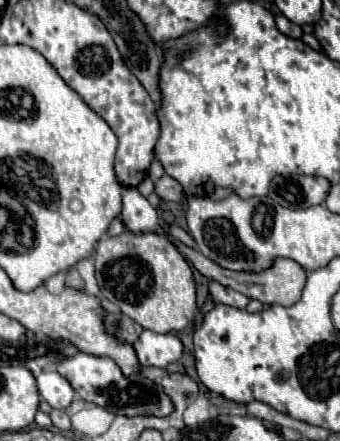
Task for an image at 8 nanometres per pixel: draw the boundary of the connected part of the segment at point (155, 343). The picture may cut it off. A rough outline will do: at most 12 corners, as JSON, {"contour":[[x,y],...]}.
{"contour":[[142,331],[134,343],[138,363],[166,367],[182,355],[172,333]]}

